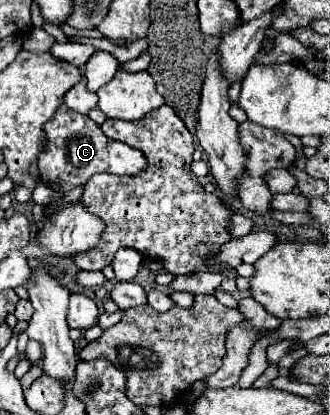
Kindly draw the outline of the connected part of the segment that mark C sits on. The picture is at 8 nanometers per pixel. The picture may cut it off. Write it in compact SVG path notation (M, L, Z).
M60 105L60 109L54 113L54 117L44 125L44 149L38 155L38 171L42 177L42 183L68 193L80 185L84 185L94 173L112 173L112 175L138 175L146 169L148 161L144 153L138 149L118 143L114 139L108 139L100 125L96 125L88 115L76 113L68 109L66 105Z

